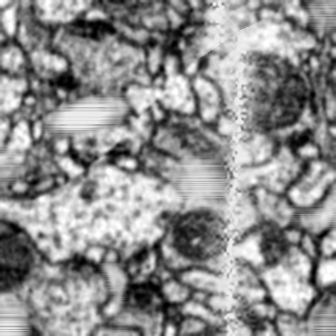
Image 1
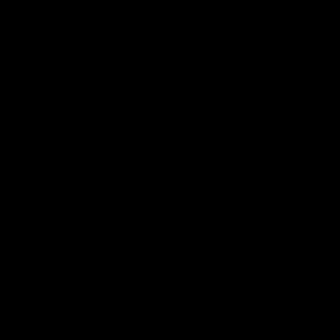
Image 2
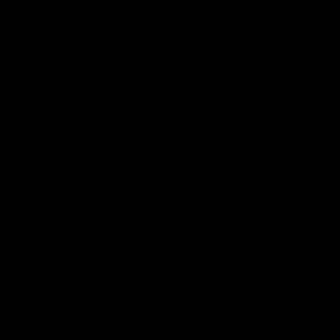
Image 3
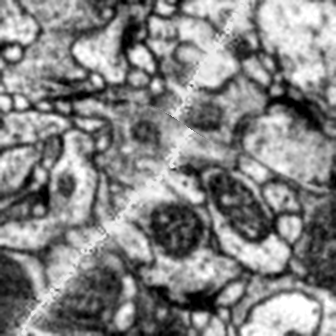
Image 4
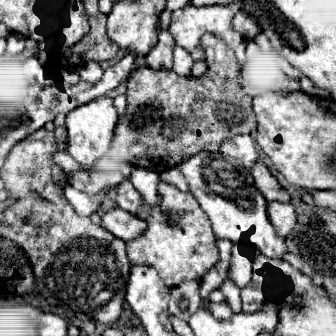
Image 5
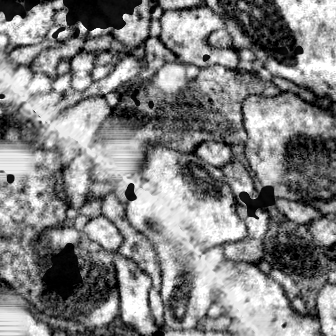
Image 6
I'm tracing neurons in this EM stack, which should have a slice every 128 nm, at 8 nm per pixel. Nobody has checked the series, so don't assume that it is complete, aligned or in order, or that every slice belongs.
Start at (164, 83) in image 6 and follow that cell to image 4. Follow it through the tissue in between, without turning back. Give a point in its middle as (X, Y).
(139, 57)

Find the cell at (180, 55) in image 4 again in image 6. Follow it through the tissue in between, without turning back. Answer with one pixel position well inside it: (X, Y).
(210, 109)

